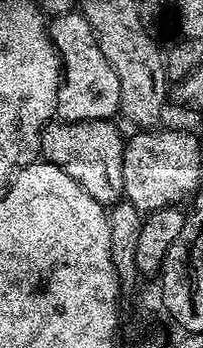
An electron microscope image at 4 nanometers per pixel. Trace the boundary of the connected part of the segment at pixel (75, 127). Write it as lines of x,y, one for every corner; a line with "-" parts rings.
54,120
46,125
41,133
40,156
46,162
59,167
91,199
95,199
101,205
113,207
125,197
123,187
123,151
126,138
121,137
119,130
113,126
112,120
107,121
63,121

